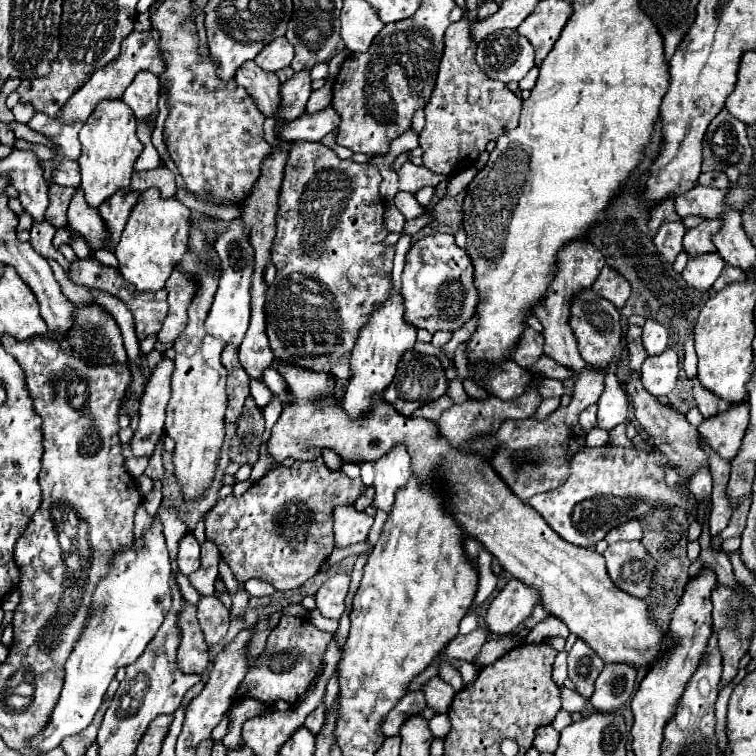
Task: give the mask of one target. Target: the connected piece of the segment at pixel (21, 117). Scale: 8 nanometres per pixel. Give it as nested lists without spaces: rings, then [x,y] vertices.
[[[18,103],[18,105],[12,109],[12,113],[14,113],[14,119],[16,119],[18,123],[26,123],[26,121],[34,115],[34,109],[32,109],[32,105],[28,107],[28,103]]]

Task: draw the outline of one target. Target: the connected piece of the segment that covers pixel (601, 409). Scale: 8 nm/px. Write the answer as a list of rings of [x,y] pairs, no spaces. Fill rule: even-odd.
[[[612,371],[606,373],[604,391],[598,399],[598,427],[612,431],[616,425],[626,423],[629,410],[628,397]]]

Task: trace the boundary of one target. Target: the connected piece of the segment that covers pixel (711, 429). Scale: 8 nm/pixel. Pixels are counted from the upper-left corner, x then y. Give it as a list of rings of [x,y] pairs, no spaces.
[[[736,403],[726,413],[720,413],[712,419],[704,419],[698,427],[700,437],[716,451],[722,459],[732,461],[740,449],[744,431],[748,427],[748,403]]]

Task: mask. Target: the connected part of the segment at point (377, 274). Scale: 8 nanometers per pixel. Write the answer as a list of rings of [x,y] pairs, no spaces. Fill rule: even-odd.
[[[296,141],[292,145],[290,155],[288,155],[288,163],[286,163],[286,169],[284,169],[284,183],[280,187],[280,211],[276,213],[276,237],[274,237],[274,243],[272,243],[272,263],[276,265],[278,271],[276,271],[274,283],[266,291],[266,335],[270,339],[270,347],[272,347],[272,353],[274,353],[276,359],[290,361],[290,363],[308,367],[312,371],[326,371],[326,373],[332,373],[338,379],[340,373],[344,371],[344,365],[350,359],[352,345],[358,337],[360,327],[366,323],[368,313],[388,297],[388,289],[390,289],[388,275],[392,271],[394,247],[382,245],[382,239],[388,235],[388,229],[384,225],[384,201],[382,201],[380,191],[378,191],[380,181],[382,181],[382,177],[376,171],[376,167],[360,165],[360,163],[354,163],[352,159],[340,159],[330,147],[326,147],[322,143]]]

